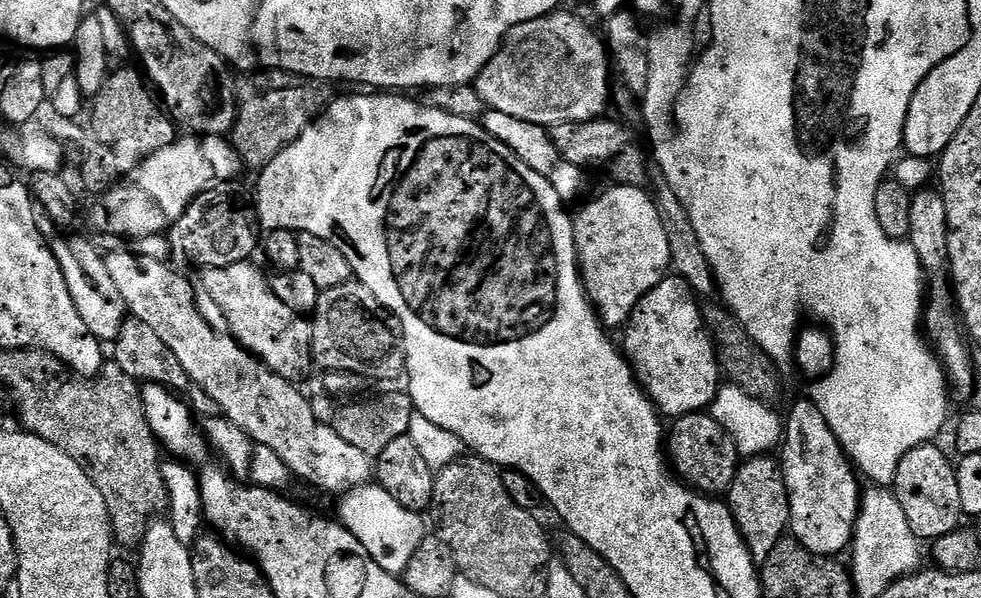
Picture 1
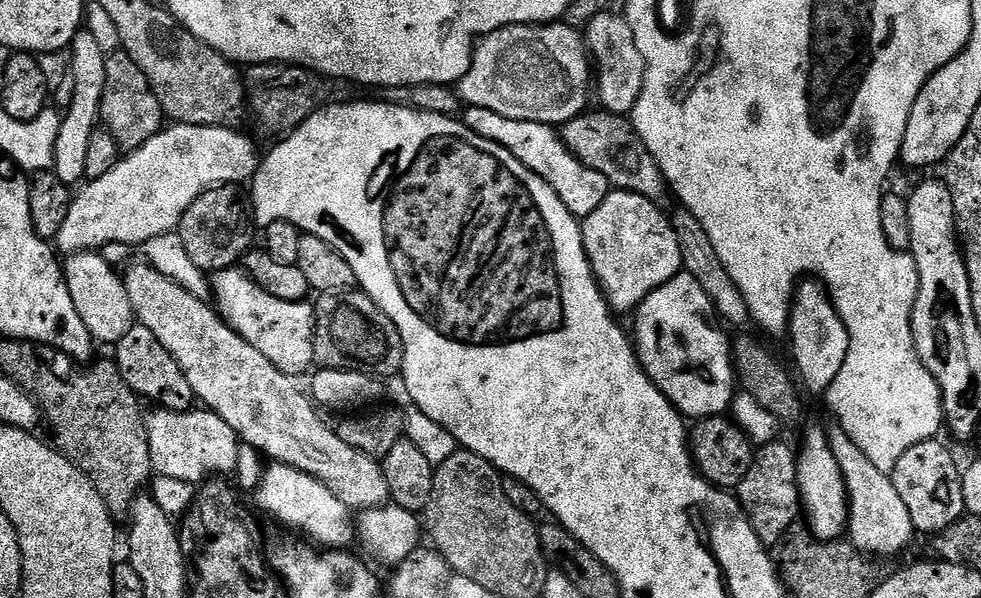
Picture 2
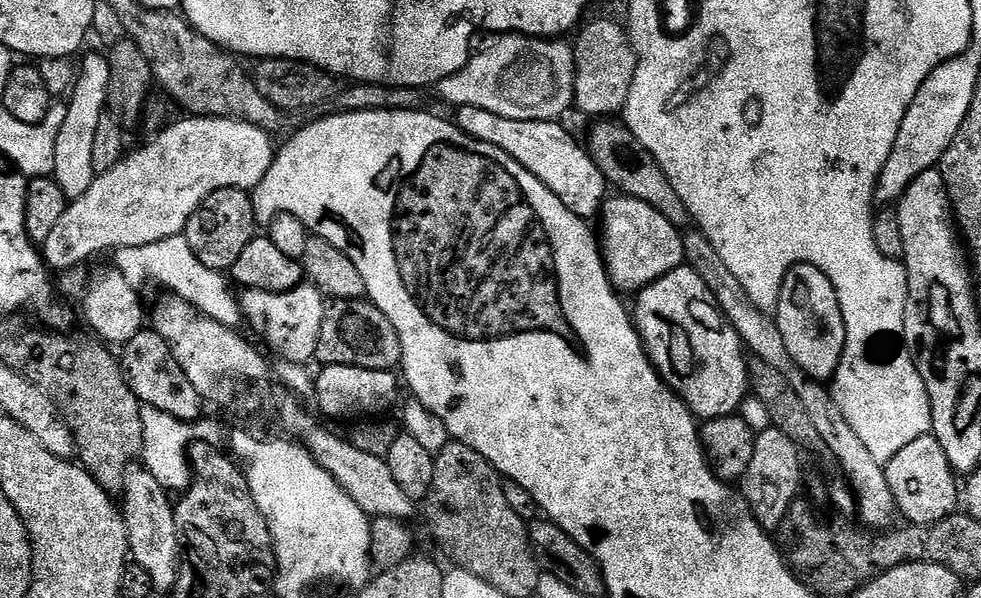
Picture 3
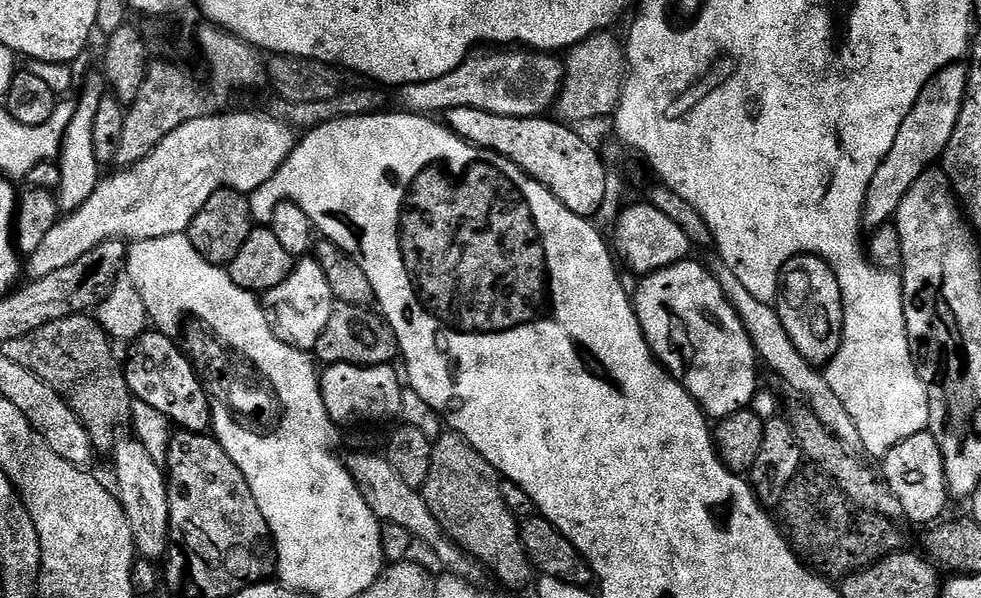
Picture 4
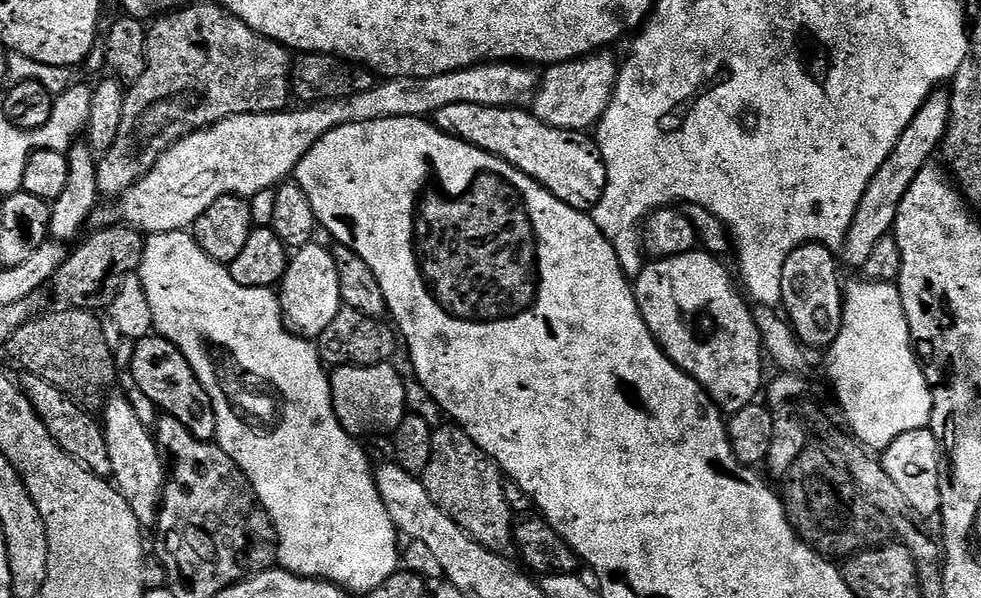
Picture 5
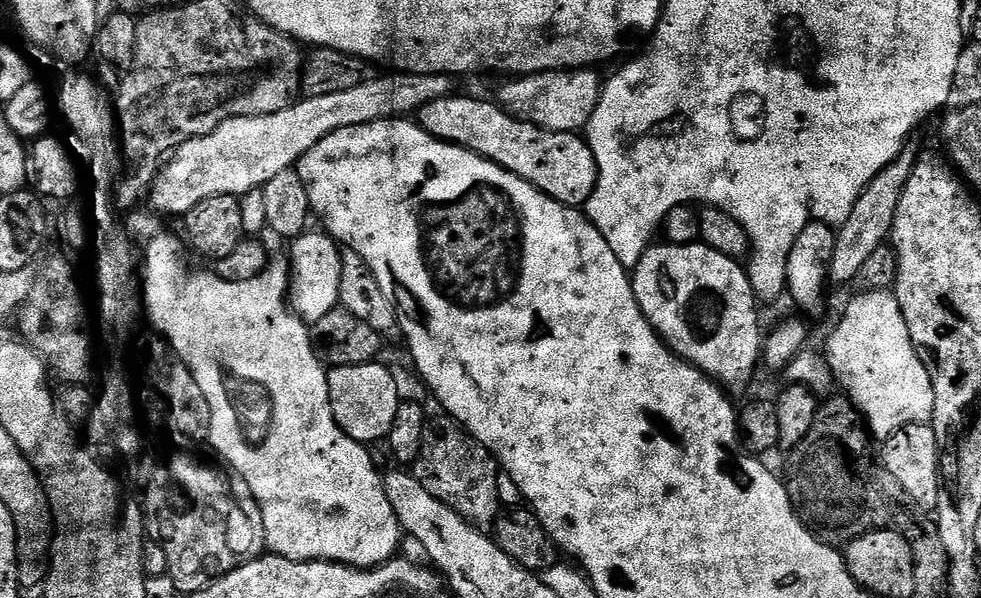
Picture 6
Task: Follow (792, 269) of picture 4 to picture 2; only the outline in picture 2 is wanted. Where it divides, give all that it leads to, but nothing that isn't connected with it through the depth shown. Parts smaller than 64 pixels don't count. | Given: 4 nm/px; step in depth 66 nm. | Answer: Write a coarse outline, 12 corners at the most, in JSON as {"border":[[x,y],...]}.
{"border":[[801,281],[789,309],[797,375],[827,393],[849,334],[827,289]]}

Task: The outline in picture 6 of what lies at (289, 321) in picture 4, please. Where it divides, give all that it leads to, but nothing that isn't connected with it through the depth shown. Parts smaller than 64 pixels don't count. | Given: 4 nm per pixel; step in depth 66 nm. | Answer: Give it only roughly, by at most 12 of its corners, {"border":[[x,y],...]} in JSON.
{"border":[[309,230],[290,244],[290,303],[315,326],[337,311],[341,245]]}

